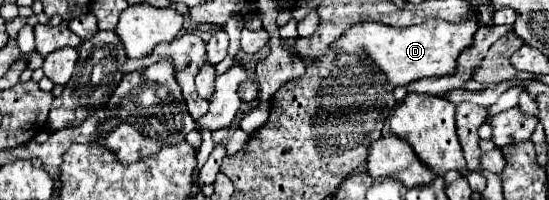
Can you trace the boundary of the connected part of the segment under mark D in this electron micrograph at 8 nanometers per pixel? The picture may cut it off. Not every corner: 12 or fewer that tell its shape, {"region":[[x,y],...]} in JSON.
{"region":[[478,21],[358,23],[334,49],[366,53],[402,87],[456,73]]}

